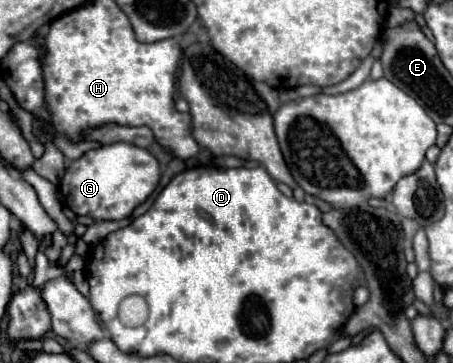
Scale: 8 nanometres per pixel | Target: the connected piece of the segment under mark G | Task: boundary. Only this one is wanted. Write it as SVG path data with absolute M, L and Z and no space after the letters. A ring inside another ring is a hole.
M111 143L75 159L59 183L59 193L75 215L89 215L95 221L119 221L129 217L155 191L157 183L159 163L147 149Z

